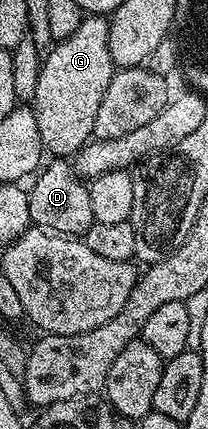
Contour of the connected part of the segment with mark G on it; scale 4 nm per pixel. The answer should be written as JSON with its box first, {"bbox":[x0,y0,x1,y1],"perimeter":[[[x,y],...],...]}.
{"bbox":[31,16,115,155],"perimeter":[[[105,16],[82,17],[79,28],[75,28],[71,36],[60,39],[40,63],[31,109],[42,147],[53,153],[50,155],[76,155],[93,138],[95,116],[115,71],[108,48],[109,24],[110,19]]]}

